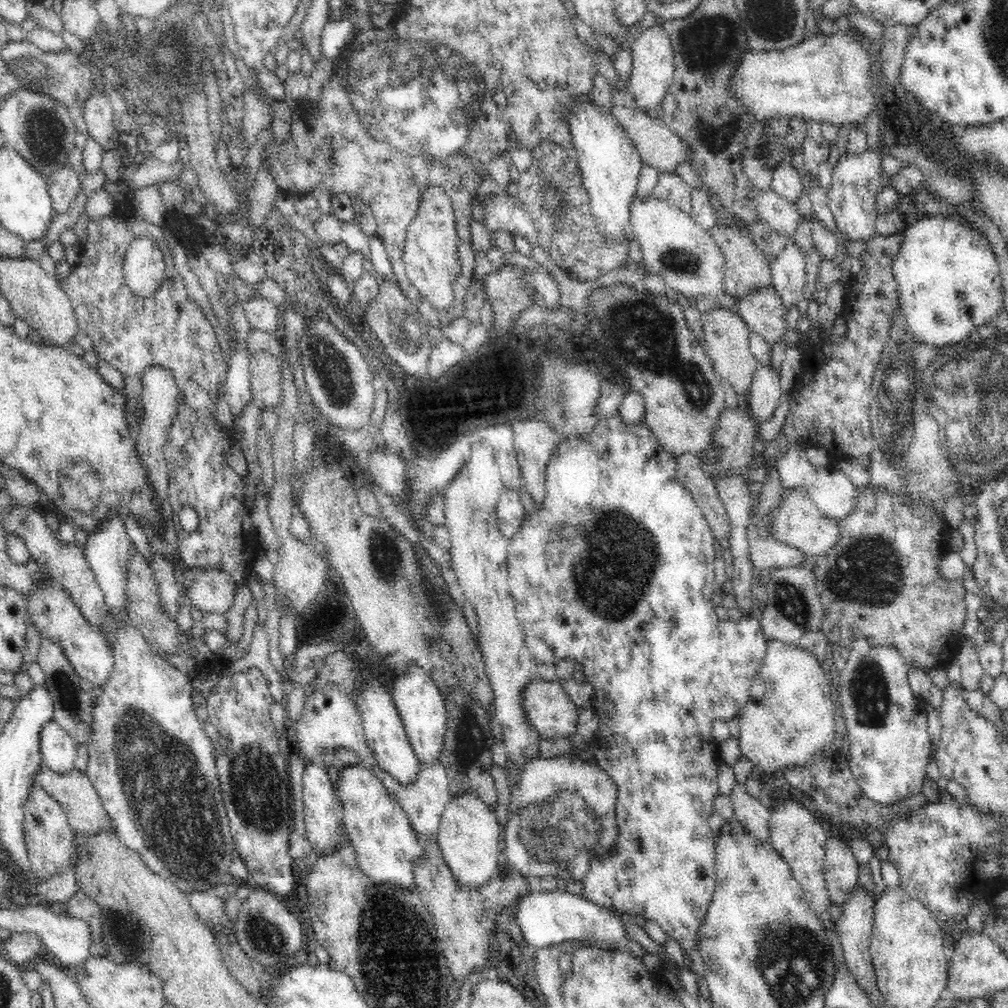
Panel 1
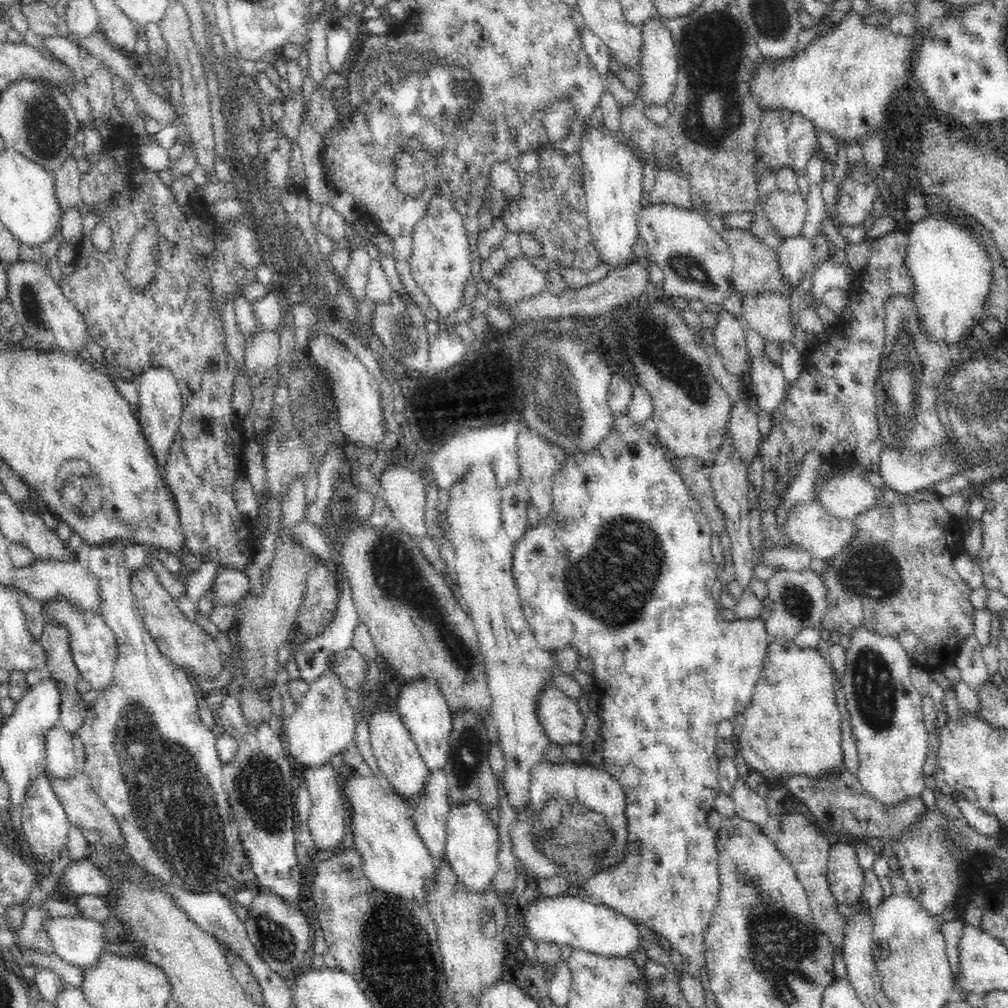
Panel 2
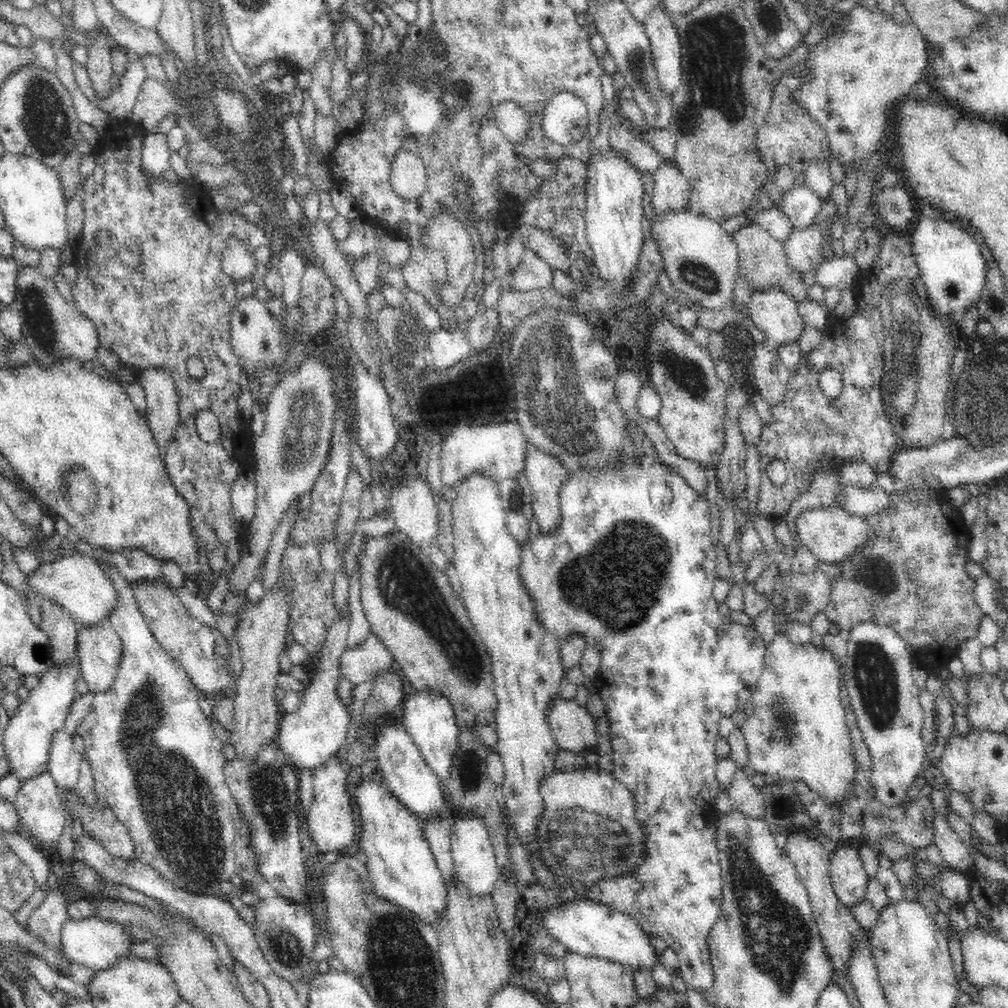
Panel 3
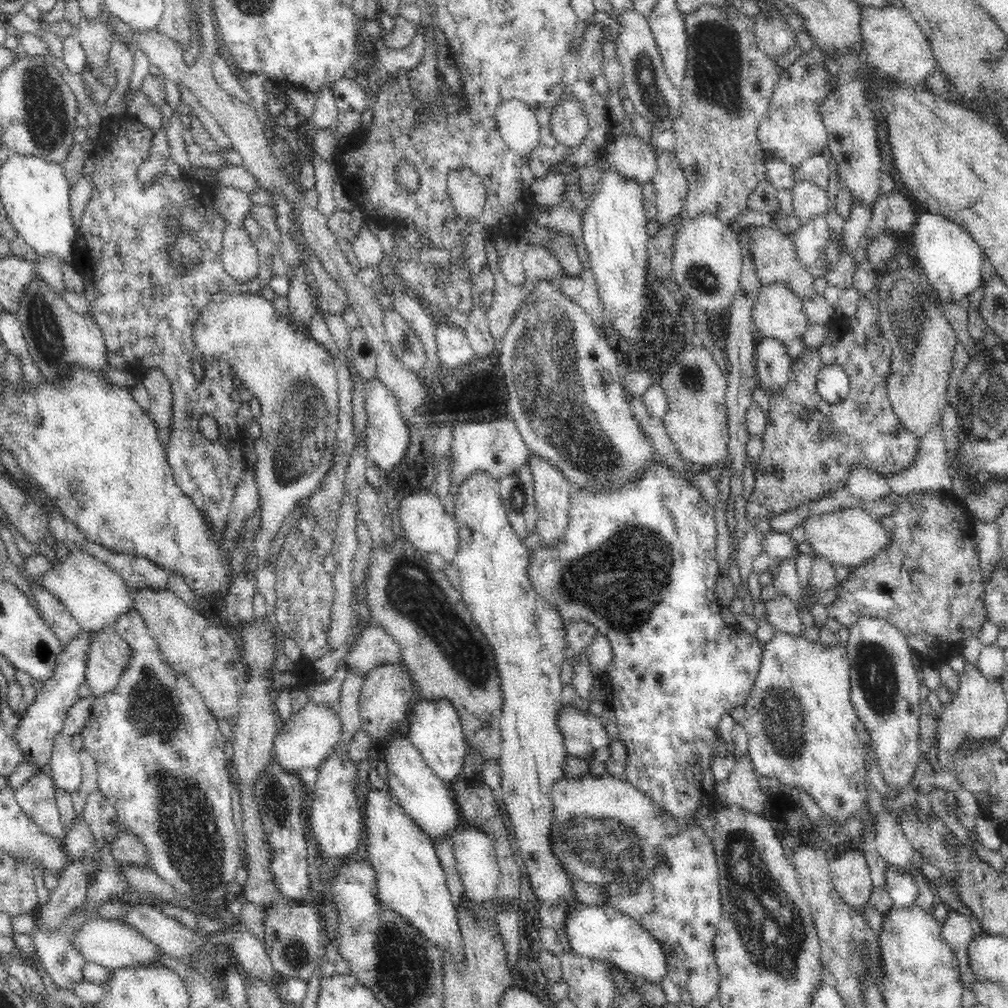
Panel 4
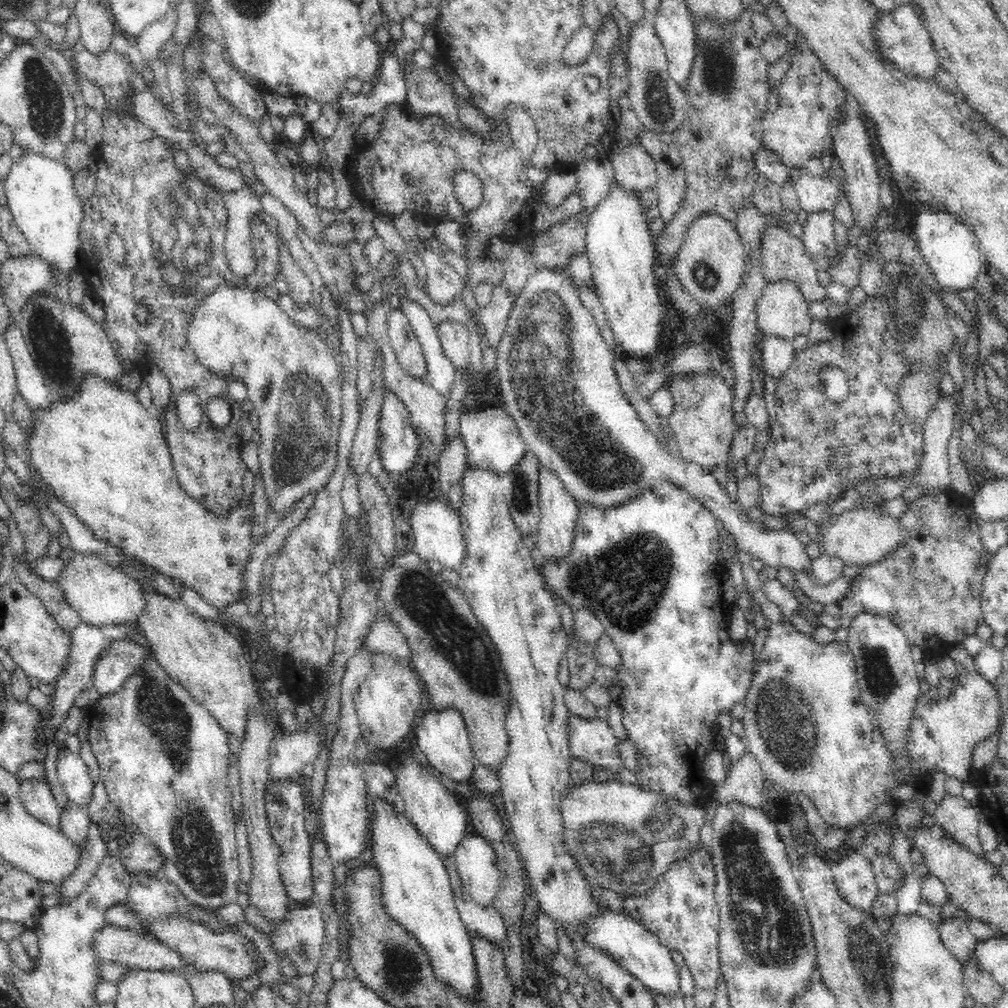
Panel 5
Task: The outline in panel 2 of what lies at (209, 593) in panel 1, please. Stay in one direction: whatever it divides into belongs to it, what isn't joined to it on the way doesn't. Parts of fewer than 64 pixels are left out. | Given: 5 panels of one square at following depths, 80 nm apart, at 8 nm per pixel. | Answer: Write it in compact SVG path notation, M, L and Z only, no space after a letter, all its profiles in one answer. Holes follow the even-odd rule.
M246 567L243 569L219 569L214 582L208 591L212 590L215 605L229 605L238 603L242 596L248 595L250 587L250 576Z

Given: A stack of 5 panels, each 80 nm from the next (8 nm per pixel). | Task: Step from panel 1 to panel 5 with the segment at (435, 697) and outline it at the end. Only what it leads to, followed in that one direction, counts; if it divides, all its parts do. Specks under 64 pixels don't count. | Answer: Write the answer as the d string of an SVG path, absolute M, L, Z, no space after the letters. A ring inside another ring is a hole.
M429 709L428 712L425 712L420 725L416 726L412 748L419 749L435 770L446 776L448 780L468 783L468 780L472 779L474 768L478 763L463 718L464 716L455 709L443 712Z

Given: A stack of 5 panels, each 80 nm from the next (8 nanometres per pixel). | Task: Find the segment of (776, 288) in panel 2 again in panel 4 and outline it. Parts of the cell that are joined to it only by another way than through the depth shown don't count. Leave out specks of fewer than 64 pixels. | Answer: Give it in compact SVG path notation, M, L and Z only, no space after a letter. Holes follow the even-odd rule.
M754 227L751 231L752 253L758 270L758 277L762 281L762 286L772 283L786 283L793 289L796 295L801 296L802 300L812 300L814 296L818 296L816 288L814 288L814 276L810 274L810 270L806 264L801 264L796 247L794 247L791 235L780 234L775 228Z

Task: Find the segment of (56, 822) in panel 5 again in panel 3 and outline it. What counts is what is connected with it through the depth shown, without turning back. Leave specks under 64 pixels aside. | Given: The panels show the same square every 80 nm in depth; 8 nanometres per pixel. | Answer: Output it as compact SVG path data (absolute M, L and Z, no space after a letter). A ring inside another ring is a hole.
M46 770L24 780L15 794L14 803L16 804L19 816L23 819L27 832L38 843L44 844L45 849L58 844L58 838L62 836L65 828L65 807L58 796L58 791L59 788L56 786L53 776Z

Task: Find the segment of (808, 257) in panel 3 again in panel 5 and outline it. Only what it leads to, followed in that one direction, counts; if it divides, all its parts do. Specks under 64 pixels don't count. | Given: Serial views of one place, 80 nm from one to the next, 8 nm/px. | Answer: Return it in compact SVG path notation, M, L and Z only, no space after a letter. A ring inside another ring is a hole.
M826 210L808 215L801 240L811 258L825 256L832 259L839 258L840 248L834 238L834 220L834 214Z

